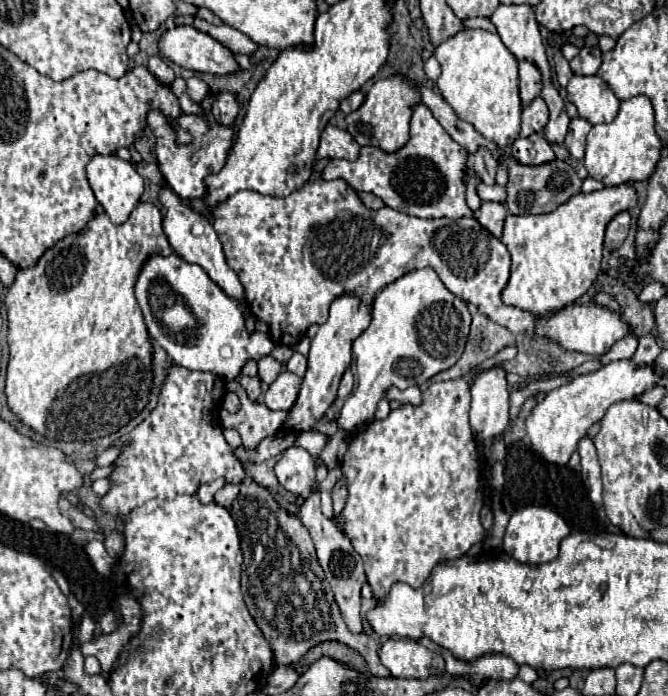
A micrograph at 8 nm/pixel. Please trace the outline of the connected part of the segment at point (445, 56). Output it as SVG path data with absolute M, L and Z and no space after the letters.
M461 29L457 37L449 37L449 41L437 45L433 55L443 69L437 79L443 99L485 139L499 147L509 147L519 137L523 105L519 97L517 59L501 43L499 35L483 29Z

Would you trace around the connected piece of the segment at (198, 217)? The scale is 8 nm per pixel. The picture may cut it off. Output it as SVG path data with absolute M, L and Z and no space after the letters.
M163 187L159 191L159 201L165 205L163 229L165 229L165 235L167 235L169 243L171 243L171 247L173 247L173 251L183 261L189 261L193 265L201 265L205 269L205 273L211 277L213 283L217 283L231 299L243 303L245 289L241 289L241 281L239 281L237 273L233 273L233 269L229 269L229 265L225 263L225 255L223 255L223 249L221 249L221 241L217 237L213 225L209 223L209 219L203 217L201 213L195 213L193 209L185 207L169 187Z

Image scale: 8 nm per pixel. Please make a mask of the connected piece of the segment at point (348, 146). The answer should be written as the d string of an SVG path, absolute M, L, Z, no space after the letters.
M327 125L321 133L321 143L319 143L319 149L317 149L317 155L315 155L315 161L319 159L325 159L325 157L339 157L339 159L357 159L359 155L359 145L357 141L353 141L353 137L335 127L335 125Z

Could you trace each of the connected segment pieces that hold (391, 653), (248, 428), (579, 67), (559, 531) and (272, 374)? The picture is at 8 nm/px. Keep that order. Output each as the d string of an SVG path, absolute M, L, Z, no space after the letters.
M387 639L379 657L397 679L429 679L445 673L445 661L439 653L433 655L433 669L429 671L429 649L413 639Z
M237 379L227 383L231 391L235 391L241 399L241 409L237 413L219 413L219 425L221 427L233 427L239 431L243 445L253 449L259 445L261 439L277 433L281 427L285 427L287 421L287 413L285 411L269 411L265 405L257 405L253 403L237 385Z
M583 47L571 61L571 69L575 75L597 75L601 65L603 55L599 47Z
M525 507L511 515L507 531L505 531L505 539L503 539L503 551L519 563L529 563L529 565L549 563L557 557L559 543L569 533L571 533L571 529L559 513L555 513L547 507Z
M267 355L257 361L257 371L259 371L259 379L271 385L277 379L277 375L281 373L281 363L275 361L271 355Z

